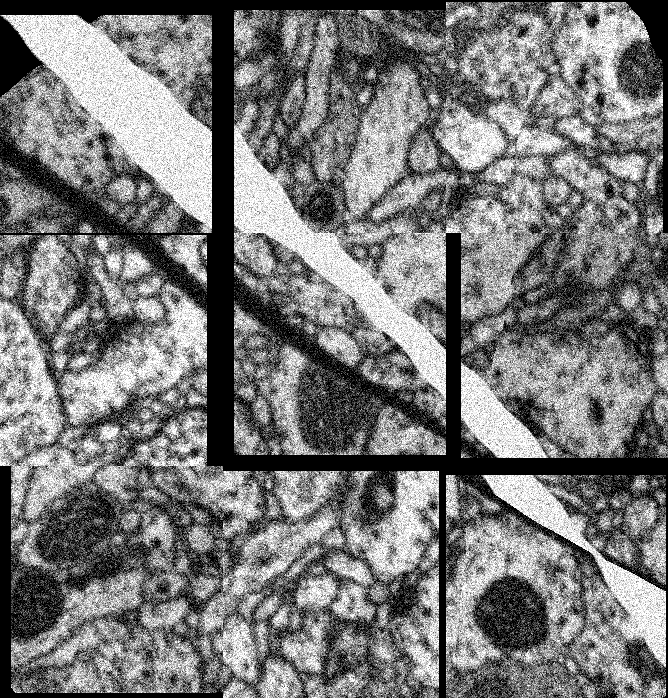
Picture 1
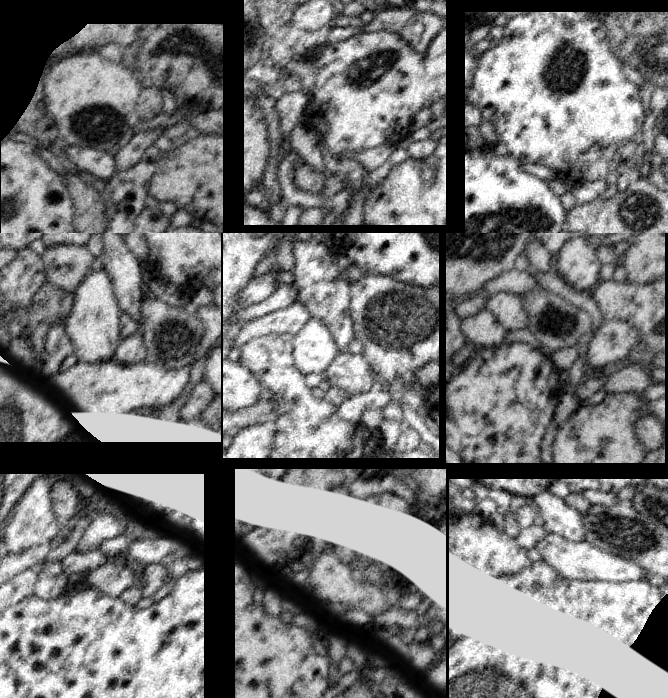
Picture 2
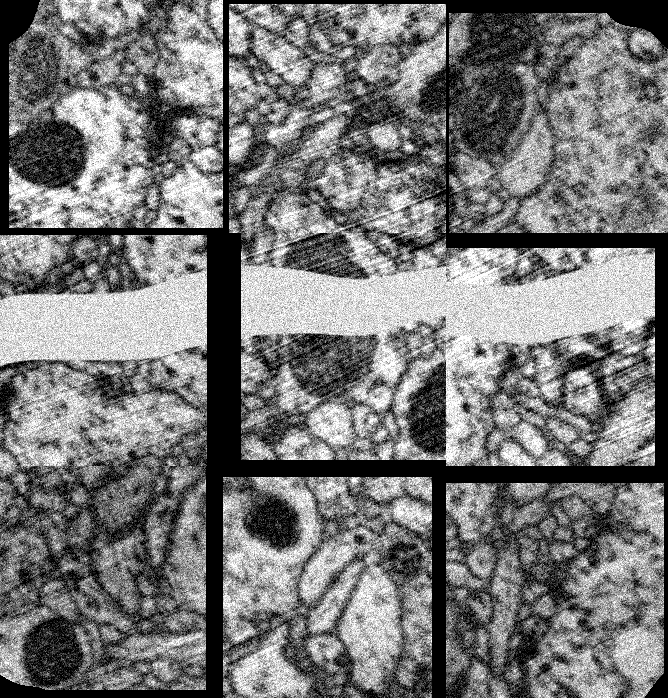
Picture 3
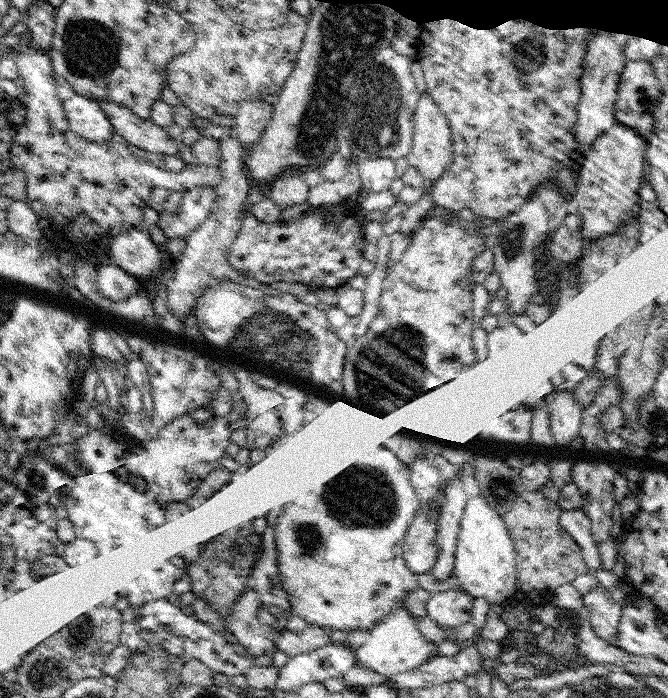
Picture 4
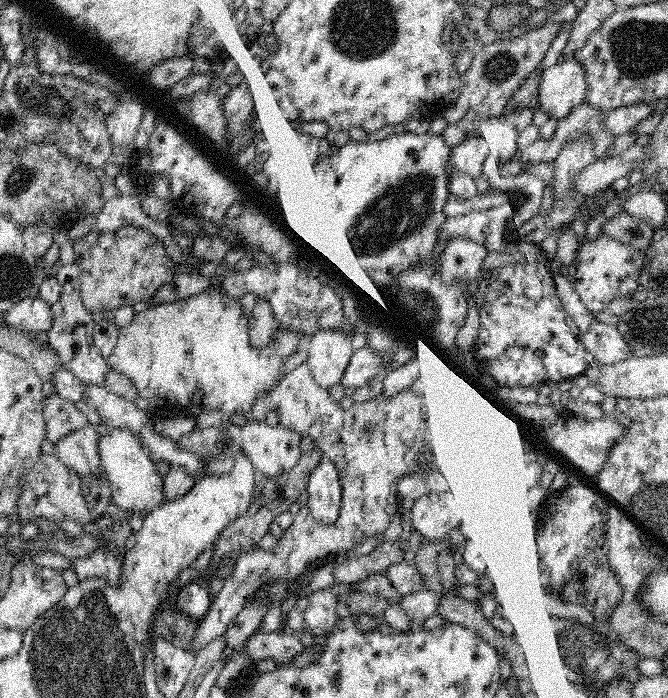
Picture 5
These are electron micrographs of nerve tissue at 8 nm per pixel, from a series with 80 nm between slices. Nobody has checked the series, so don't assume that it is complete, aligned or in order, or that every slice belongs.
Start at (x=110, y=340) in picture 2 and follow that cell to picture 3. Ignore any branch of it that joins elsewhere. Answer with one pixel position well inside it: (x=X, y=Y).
(x=263, y=674)

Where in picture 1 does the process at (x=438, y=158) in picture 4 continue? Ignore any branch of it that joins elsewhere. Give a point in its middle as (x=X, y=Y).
(x=64, y=468)

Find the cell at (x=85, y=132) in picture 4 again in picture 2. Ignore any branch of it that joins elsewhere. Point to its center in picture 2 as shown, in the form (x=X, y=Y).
(x=651, y=255)

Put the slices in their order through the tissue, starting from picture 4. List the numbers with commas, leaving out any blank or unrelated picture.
4, 3, 1, 5, 2

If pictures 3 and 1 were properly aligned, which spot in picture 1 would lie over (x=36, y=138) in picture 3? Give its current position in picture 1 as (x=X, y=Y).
(x=520, y=635)

